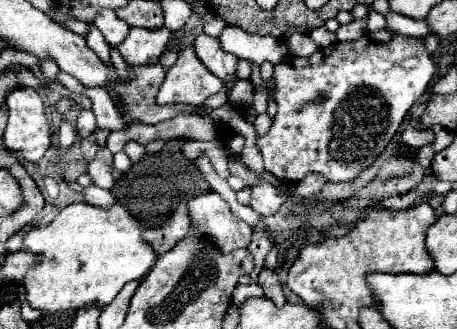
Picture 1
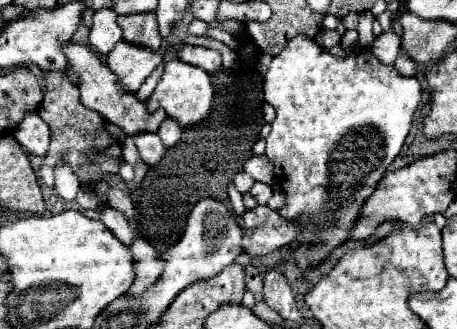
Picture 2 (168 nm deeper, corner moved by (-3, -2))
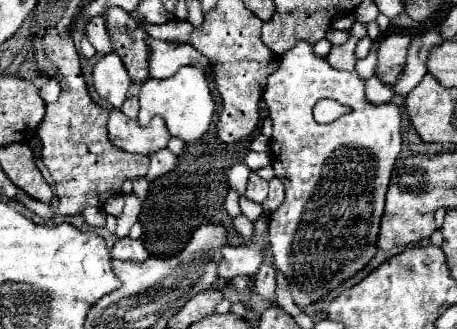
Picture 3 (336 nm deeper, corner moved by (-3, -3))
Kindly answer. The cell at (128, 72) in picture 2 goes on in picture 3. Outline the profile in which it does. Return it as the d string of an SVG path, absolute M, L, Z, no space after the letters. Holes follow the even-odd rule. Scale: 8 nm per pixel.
M107 53L95 63L93 85L95 85L95 91L103 99L107 99L113 107L123 105L125 93L127 93L131 81L127 77L127 69L119 61L119 57L115 57L115 53Z

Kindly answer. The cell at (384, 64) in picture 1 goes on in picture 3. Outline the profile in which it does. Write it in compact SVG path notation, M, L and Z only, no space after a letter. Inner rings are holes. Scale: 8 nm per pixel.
M299 41L279 61L279 69L269 77L263 95L273 121L271 165L275 167L275 177L285 187L285 201L269 217L269 245L277 269L287 277L293 303L305 309L357 275L377 253L385 193L401 151L401 109L391 103L367 103L365 81L355 71L337 71L325 59L315 57L307 41ZM321 99L333 99L349 107L349 111L333 123L321 125L313 119L313 107Z

